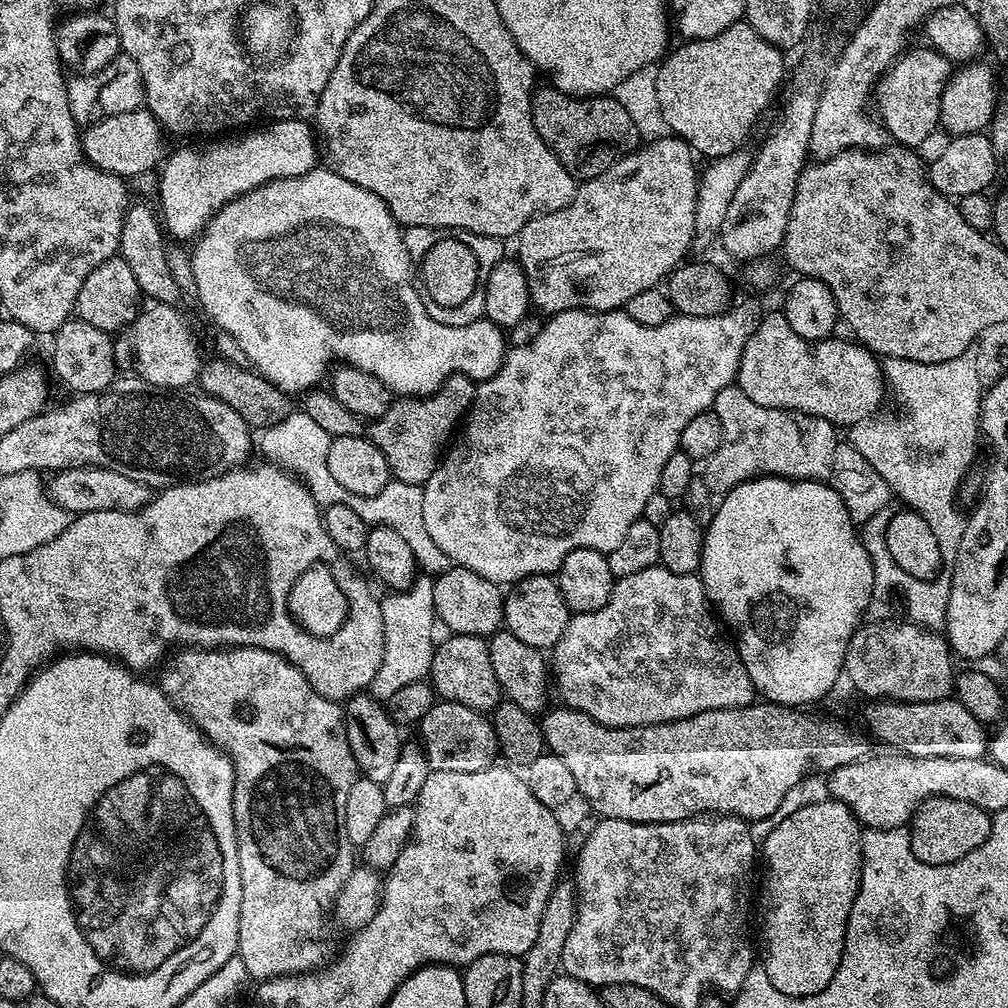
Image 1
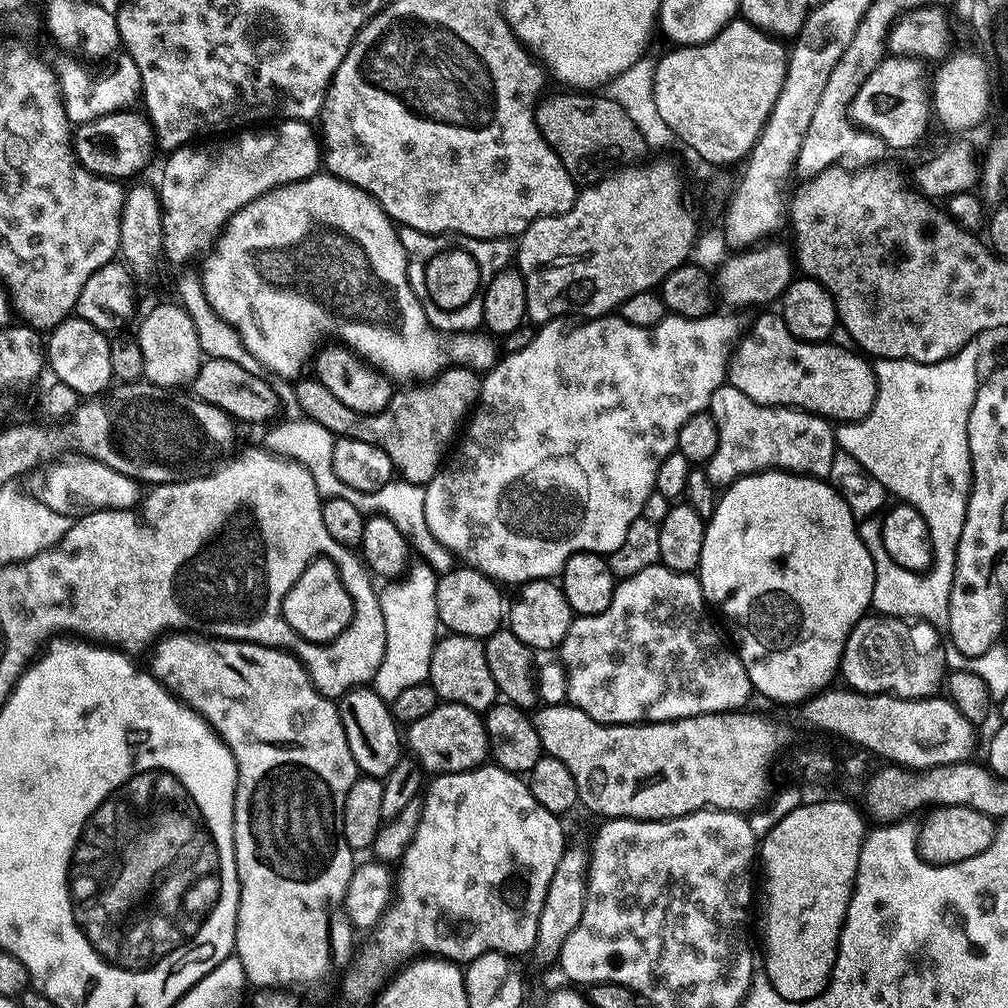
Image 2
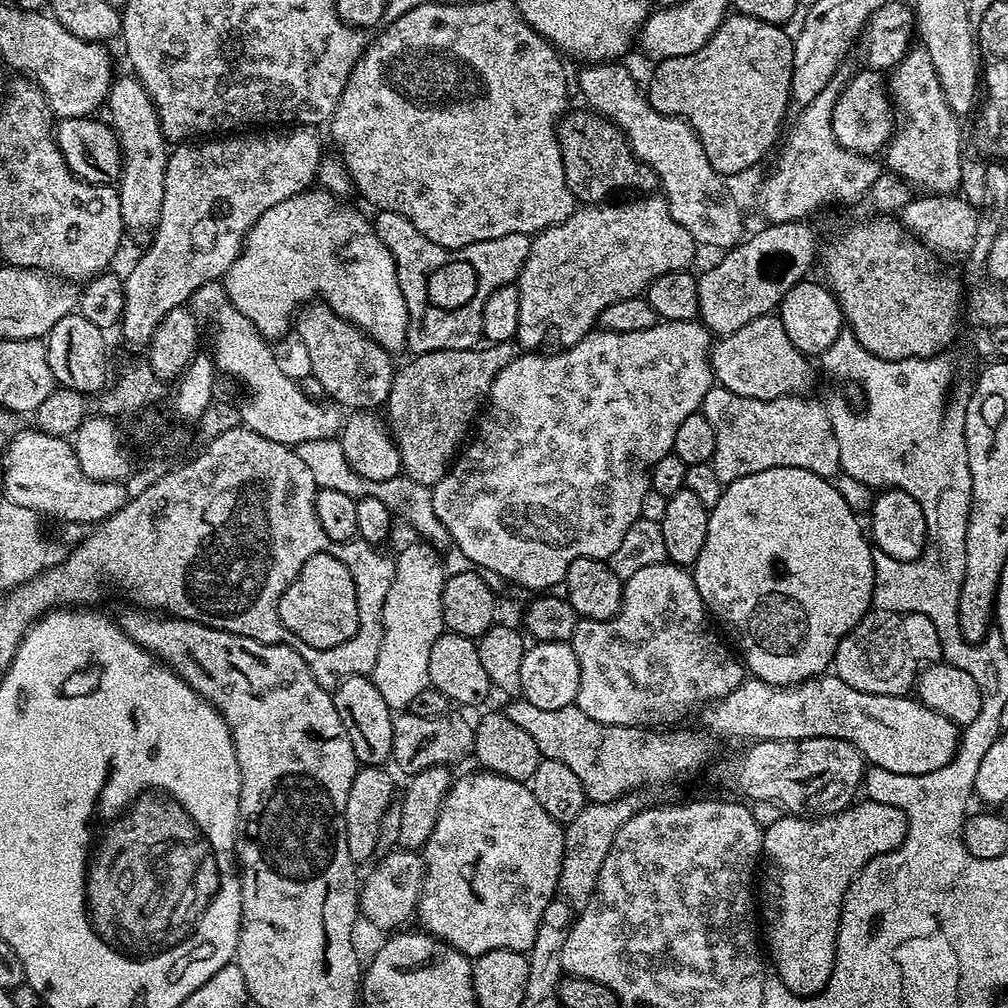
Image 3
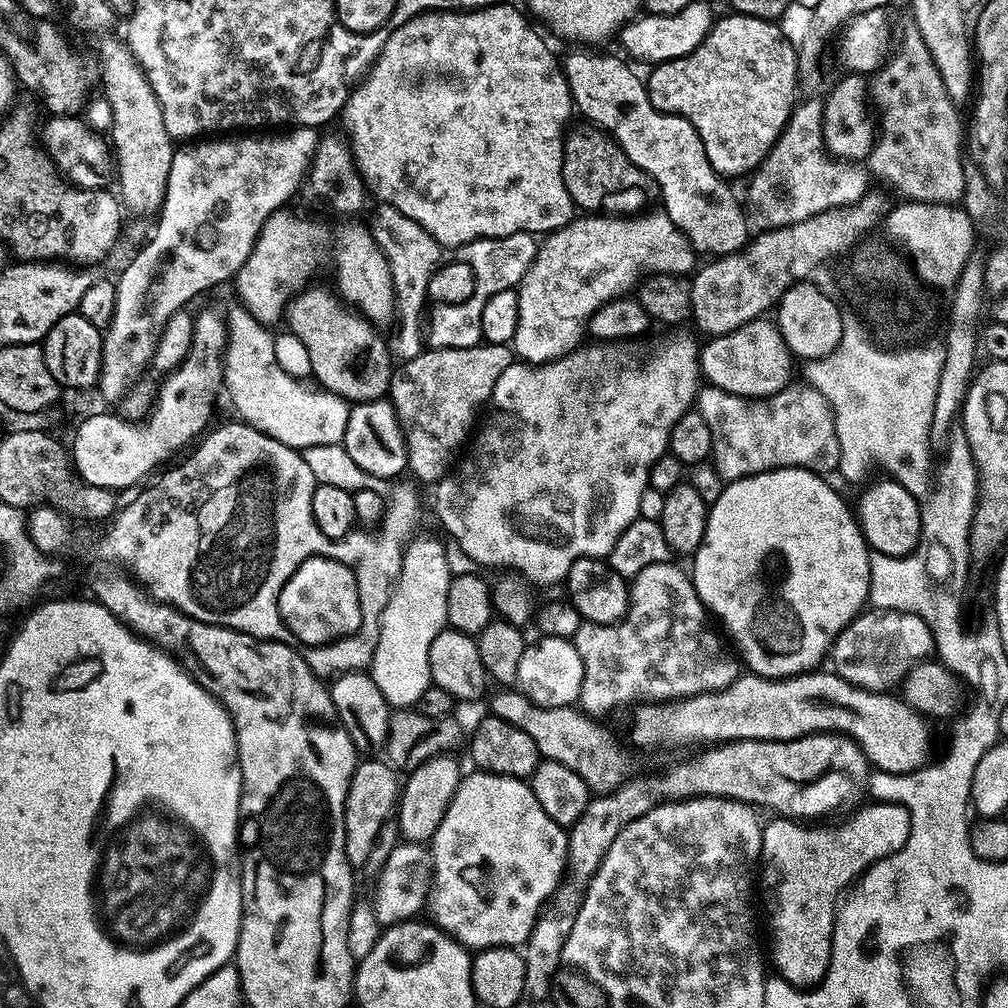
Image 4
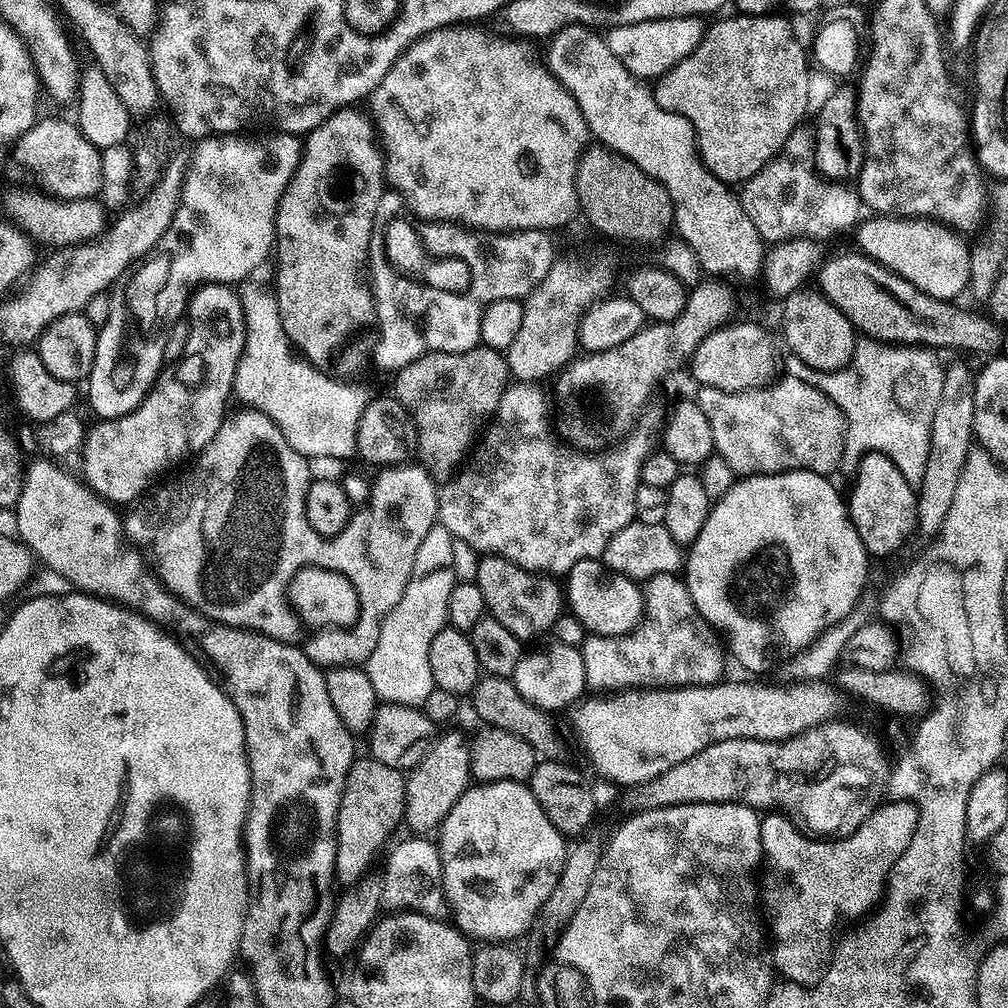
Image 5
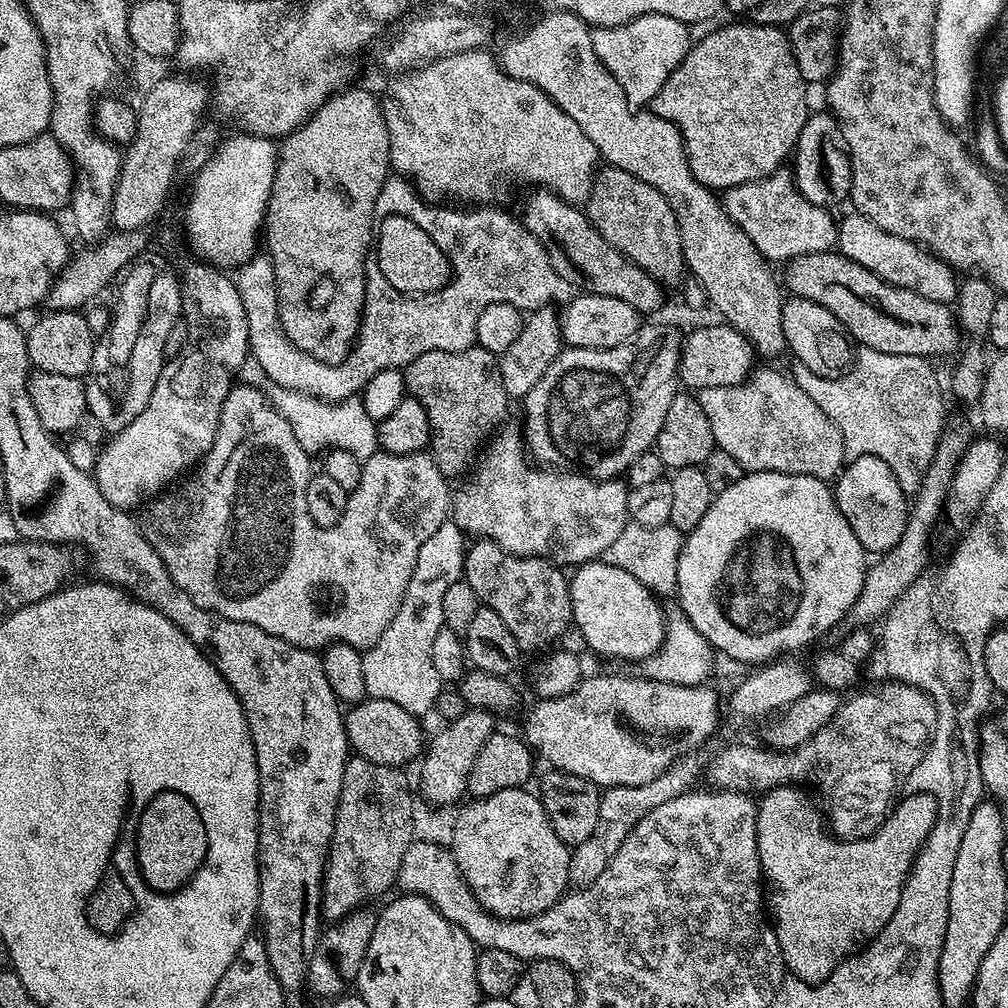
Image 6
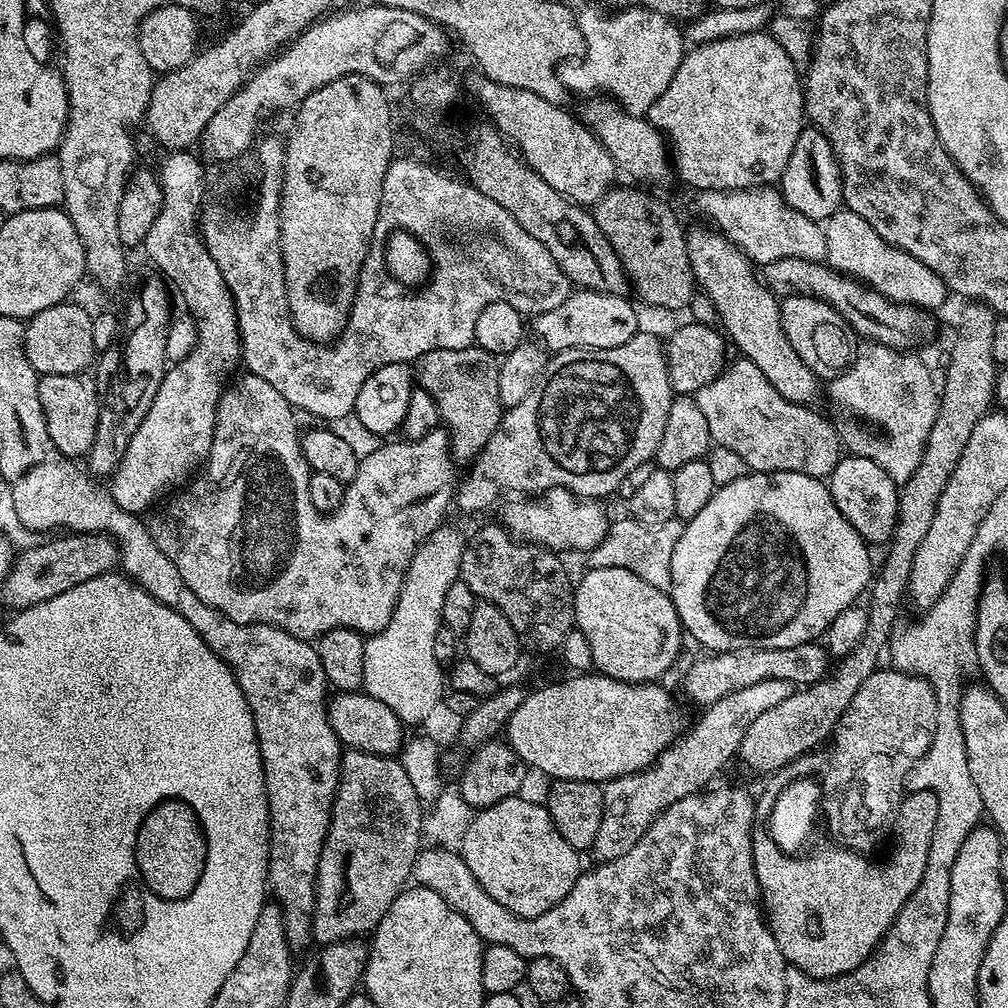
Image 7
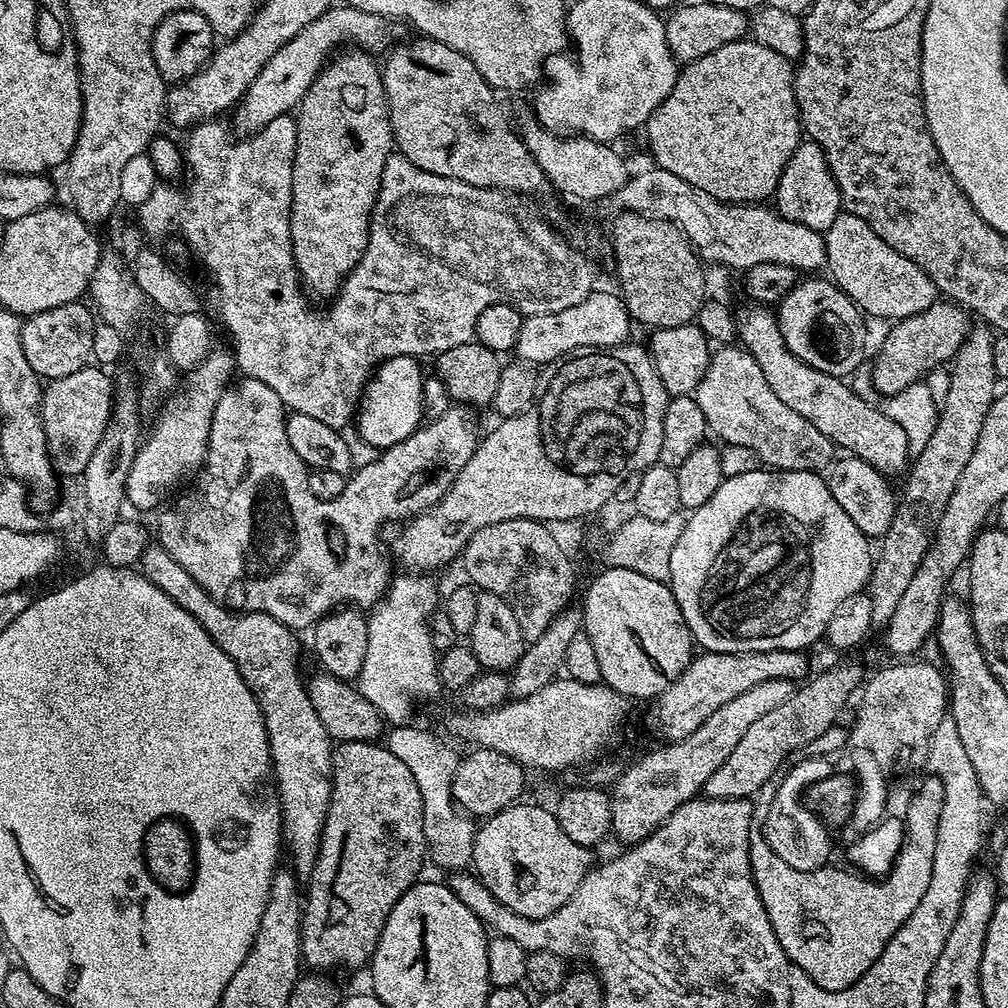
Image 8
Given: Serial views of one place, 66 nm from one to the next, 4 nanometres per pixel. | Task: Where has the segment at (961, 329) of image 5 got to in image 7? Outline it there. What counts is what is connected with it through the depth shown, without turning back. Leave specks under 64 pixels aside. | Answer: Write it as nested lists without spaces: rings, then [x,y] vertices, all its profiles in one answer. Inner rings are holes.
[[[778,258],[763,265],[762,279],[767,288],[778,298],[813,296],[826,302],[846,318],[846,322],[857,337],[868,342],[885,344],[887,348],[912,350],[915,344],[930,339],[932,331],[936,328],[937,321],[931,311],[915,308],[912,304],[894,302],[878,294],[874,289],[867,288],[859,280],[842,275],[837,268],[831,268],[827,262],[806,258]]]

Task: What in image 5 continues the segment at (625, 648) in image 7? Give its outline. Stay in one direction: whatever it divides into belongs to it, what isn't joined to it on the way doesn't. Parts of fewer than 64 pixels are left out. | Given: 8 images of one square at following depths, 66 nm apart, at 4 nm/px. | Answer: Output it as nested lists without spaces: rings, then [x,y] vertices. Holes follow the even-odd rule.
[[[599,559],[578,562],[566,574],[566,604],[578,618],[585,633],[594,636],[624,636],[633,632],[644,618],[641,585],[629,576],[610,571]]]

